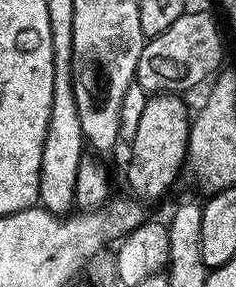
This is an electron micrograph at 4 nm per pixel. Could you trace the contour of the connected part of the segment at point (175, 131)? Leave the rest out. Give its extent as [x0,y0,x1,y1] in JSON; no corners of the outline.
[126,93,191,198]

